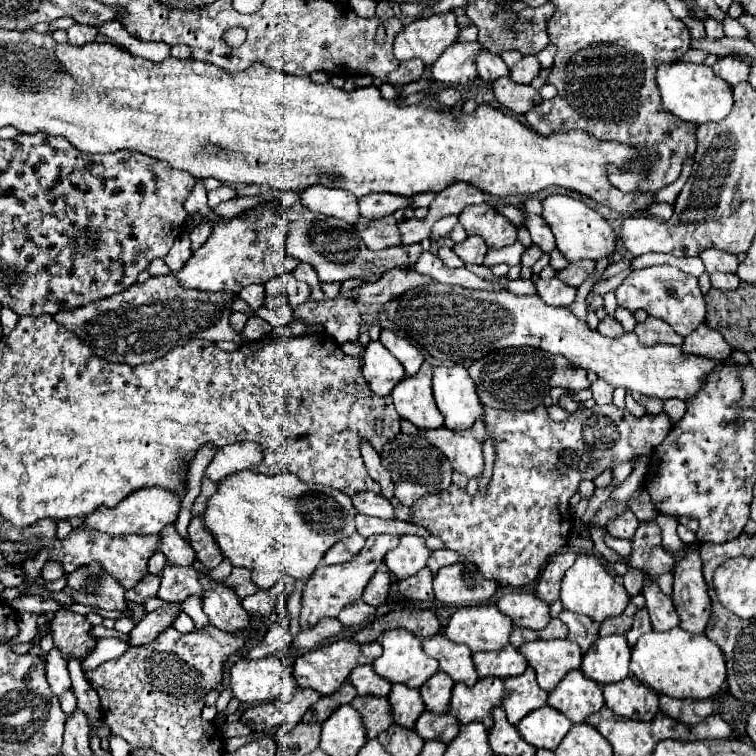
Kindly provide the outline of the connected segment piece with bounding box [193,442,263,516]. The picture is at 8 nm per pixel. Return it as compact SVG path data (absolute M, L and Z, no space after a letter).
M235 442L235 444L219 448L215 458L211 460L211 464L205 470L201 494L195 500L193 514L197 516L199 512L205 510L205 500L213 494L215 480L223 480L227 474L241 472L245 468L255 468L261 462L263 462L263 448L255 442Z

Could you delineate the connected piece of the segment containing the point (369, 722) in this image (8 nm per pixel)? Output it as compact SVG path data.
M355 696L351 704L361 712L363 724L367 728L367 738L377 738L379 732L393 724L391 704L385 696Z

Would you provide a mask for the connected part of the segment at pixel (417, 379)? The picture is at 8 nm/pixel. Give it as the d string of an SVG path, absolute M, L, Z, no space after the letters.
M425 362L415 376L403 378L391 392L395 410L401 418L415 424L419 430L439 428L443 414L437 410L431 392L431 366Z

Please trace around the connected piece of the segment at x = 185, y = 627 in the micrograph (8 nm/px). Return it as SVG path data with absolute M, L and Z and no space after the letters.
M181 612L181 614L175 618L173 628L175 628L175 630L179 630L179 632L191 632L191 630L195 628L195 624L193 624L191 616L187 616L185 612Z

